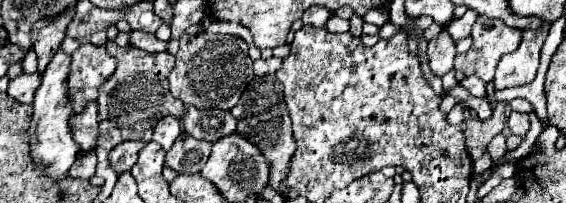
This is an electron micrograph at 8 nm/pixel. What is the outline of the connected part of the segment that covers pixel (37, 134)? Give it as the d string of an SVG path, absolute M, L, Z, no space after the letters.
M58 51L48 63L42 75L42 85L38 87L34 97L34 117L28 131L32 143L32 157L36 163L42 163L46 167L50 179L60 179L62 175L66 175L68 169L74 165L76 155L80 153L80 147L74 141L70 127L70 119L74 117L74 109L70 107L70 97L68 97L68 83L66 83L70 77L70 63L72 63L72 55L64 51Z

